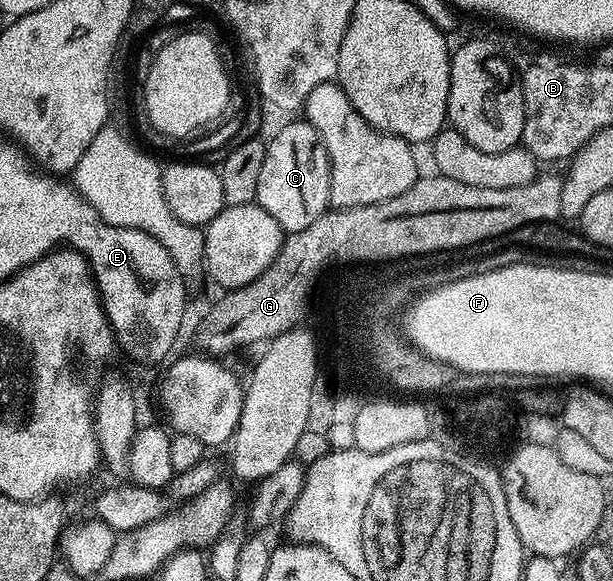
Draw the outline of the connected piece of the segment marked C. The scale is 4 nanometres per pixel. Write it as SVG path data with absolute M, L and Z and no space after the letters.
M294 118L291 124L286 124L274 137L269 137L264 154L264 163L260 169L260 178L256 182L256 202L289 234L308 230L316 218L320 218L330 208L330 159L326 153L324 142L318 131L304 118Z

